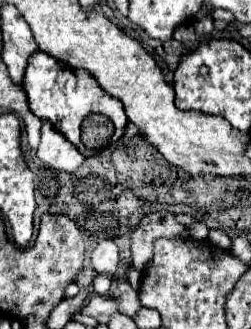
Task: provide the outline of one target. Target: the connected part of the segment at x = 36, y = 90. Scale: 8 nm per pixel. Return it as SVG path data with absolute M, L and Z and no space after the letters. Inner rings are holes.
M38 51L30 57L28 67L26 67L26 75L22 81L22 87L28 95L28 103L30 103L30 111L40 117L42 121L50 121L52 127L62 133L70 143L74 143L80 153L84 157L92 157L98 151L102 151L102 147L106 147L108 143L118 141L124 131L126 131L126 115L124 115L124 107L118 99L110 97L108 93L104 93L100 89L100 85L96 83L96 79L92 75L88 75L88 71L82 69L70 69L64 63L52 59L50 55ZM90 115L102 115L102 143L92 145L92 131L88 131L90 141L88 147L82 143L82 121Z

